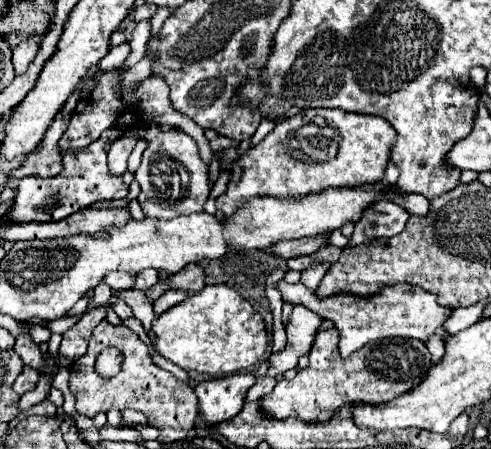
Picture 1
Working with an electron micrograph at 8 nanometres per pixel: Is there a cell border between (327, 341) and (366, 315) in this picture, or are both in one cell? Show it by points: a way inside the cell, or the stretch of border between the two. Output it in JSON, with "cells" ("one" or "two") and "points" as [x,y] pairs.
{"cells":"two","points":[[335,327],[339,332],[340,356],[345,359],[351,358],[366,344],[383,339],[409,338],[426,343]]}

